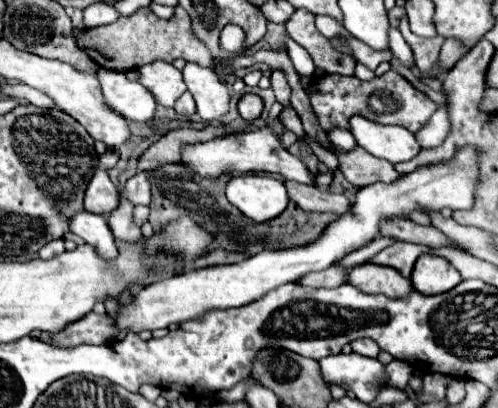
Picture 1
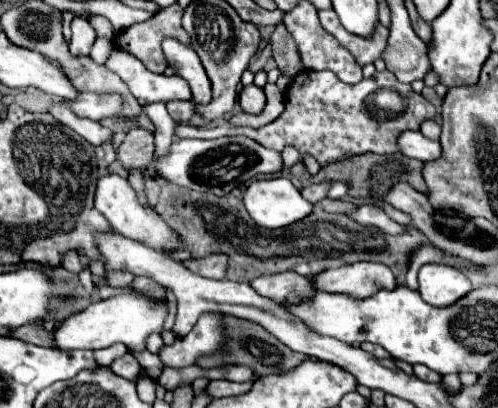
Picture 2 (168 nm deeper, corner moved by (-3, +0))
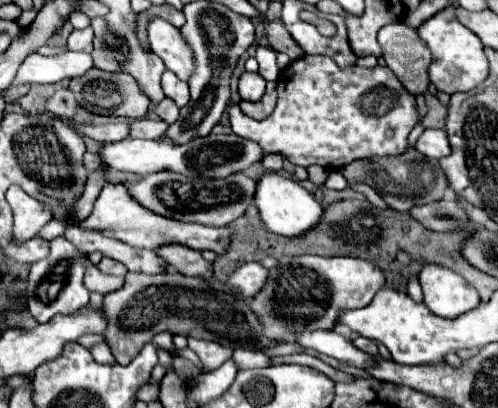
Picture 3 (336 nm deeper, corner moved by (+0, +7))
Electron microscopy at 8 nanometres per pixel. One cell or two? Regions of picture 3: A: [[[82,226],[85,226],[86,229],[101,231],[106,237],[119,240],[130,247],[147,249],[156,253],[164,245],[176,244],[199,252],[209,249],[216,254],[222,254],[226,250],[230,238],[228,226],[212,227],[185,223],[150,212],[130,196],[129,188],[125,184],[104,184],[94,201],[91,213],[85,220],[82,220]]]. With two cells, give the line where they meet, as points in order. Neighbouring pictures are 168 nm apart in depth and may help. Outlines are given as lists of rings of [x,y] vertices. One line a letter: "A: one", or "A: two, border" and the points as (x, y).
A: one

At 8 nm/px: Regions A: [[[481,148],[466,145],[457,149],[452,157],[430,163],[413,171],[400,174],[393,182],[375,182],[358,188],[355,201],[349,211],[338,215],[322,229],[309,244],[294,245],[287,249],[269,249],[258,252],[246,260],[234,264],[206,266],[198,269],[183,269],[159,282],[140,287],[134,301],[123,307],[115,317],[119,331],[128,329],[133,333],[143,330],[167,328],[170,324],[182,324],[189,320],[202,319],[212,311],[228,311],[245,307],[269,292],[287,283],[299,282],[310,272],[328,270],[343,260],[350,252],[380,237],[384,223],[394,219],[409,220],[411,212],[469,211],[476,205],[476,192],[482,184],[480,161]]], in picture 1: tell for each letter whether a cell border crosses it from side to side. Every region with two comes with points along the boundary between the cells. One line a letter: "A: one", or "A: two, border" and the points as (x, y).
A: one

